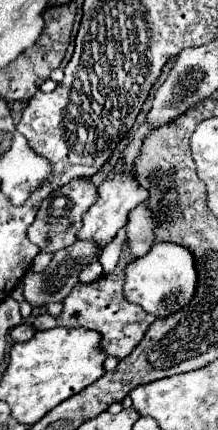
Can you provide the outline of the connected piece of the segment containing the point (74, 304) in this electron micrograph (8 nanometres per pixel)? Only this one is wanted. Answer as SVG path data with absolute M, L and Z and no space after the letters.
M116 273L100 277L98 281L94 281L90 285L76 283L74 289L68 293L68 297L62 301L64 309L62 309L62 313L58 317L52 317L52 315L44 313L44 315L38 315L32 325L38 331L52 329L52 327L86 327L86 329L94 329L94 331L98 331L102 335L100 349L108 357L116 357L118 361L122 361L134 351L134 347L142 341L146 329L154 321L154 317L150 317L150 313L146 313L140 305L128 303L122 297L122 285L124 285L124 279L120 275L116 275Z

